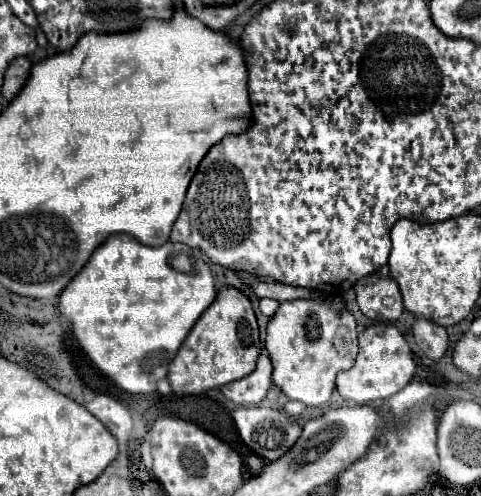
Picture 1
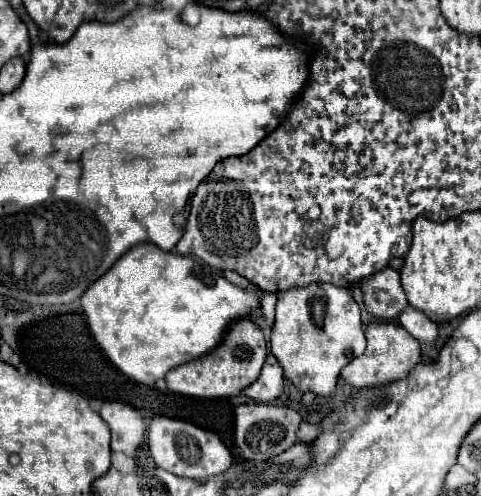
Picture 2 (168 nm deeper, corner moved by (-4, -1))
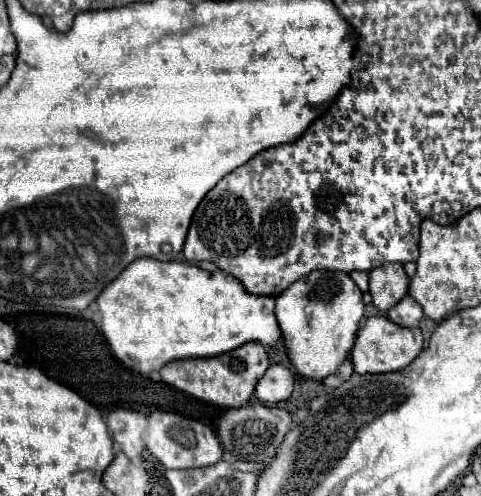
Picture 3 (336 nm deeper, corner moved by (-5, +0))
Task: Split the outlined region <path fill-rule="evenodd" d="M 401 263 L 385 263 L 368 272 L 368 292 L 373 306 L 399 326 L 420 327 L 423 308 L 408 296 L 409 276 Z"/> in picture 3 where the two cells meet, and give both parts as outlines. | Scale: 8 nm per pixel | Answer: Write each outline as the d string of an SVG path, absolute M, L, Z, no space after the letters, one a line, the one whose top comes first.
M385 263L368 272L368 292L381 314L391 311L408 295L410 278L403 268L401 263Z
M407 295L398 304L395 304L391 311L386 312L386 315L399 326L418 328L425 313L423 313L423 308L419 303Z

